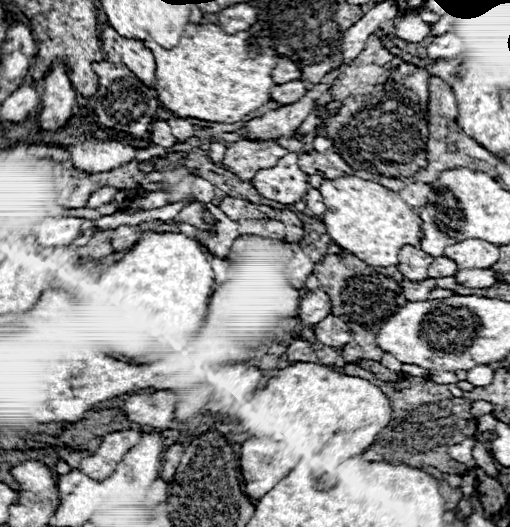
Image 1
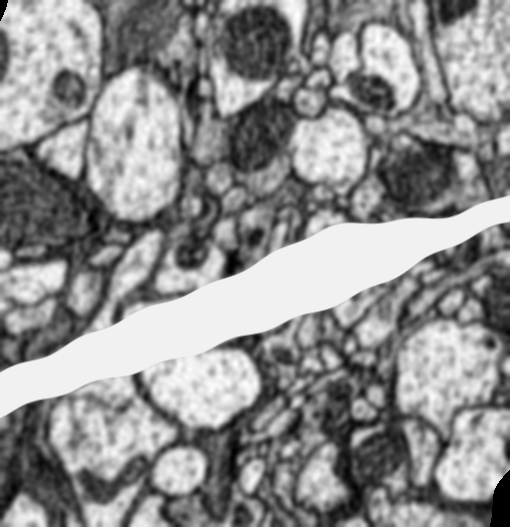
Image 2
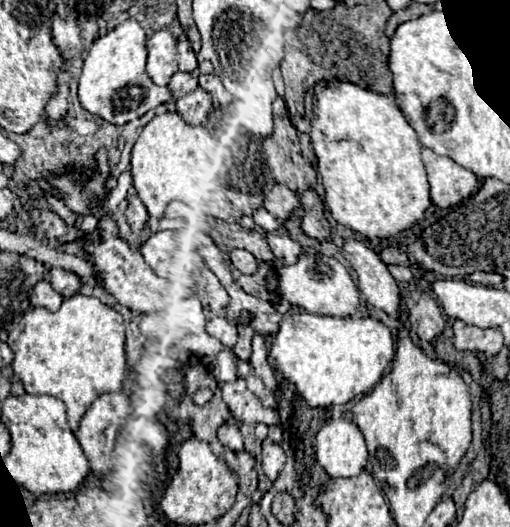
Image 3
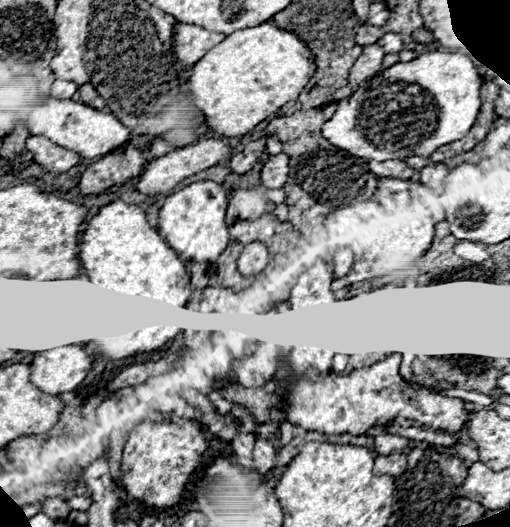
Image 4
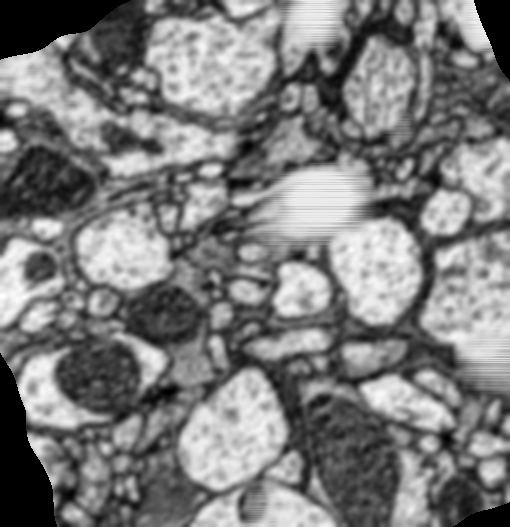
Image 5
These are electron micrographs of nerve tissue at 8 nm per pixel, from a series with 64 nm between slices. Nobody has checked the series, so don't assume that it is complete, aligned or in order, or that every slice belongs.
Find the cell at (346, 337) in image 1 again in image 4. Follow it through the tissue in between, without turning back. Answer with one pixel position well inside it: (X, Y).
(274, 174)

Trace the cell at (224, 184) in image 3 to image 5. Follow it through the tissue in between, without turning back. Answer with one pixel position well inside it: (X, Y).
(172, 312)

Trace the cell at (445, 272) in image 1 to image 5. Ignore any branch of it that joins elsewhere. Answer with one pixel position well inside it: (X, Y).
(71, 298)

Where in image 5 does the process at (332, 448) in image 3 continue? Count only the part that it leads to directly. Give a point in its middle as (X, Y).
(446, 212)

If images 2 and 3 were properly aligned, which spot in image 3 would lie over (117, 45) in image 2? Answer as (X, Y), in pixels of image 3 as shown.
(372, 67)

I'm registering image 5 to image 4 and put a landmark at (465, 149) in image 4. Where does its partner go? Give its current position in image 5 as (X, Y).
(32, 344)

